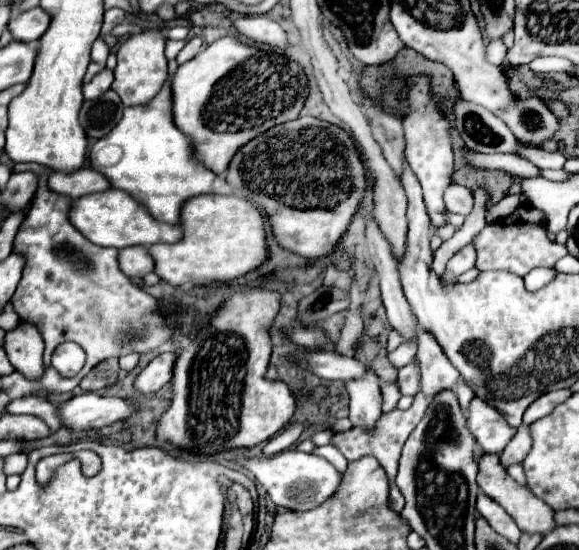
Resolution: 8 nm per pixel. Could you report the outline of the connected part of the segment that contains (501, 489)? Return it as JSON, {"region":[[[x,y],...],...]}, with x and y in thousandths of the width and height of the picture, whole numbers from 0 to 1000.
{"region":[[[832,822],[826,833],[829,844],[829,858],[826,858],[826,884],[836,891],[836,898],[843,898],[850,909],[857,909],[895,953],[898,964],[908,967],[926,967],[926,971],[943,971],[950,964],[960,960],[957,949],[957,927],[950,920],[943,920],[943,913],[929,909],[908,884],[895,880],[888,869],[877,865],[874,851],[860,840],[857,825],[839,825]]]}

